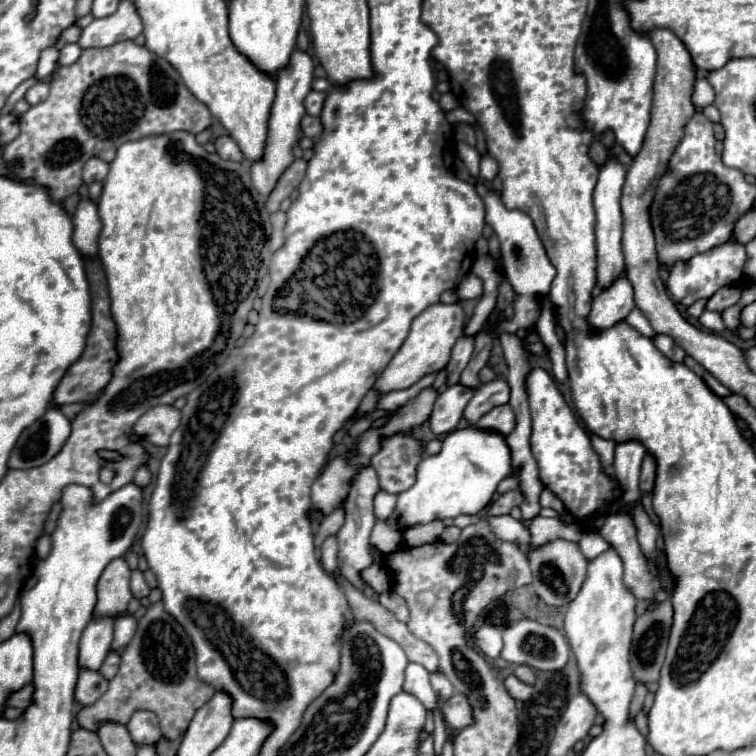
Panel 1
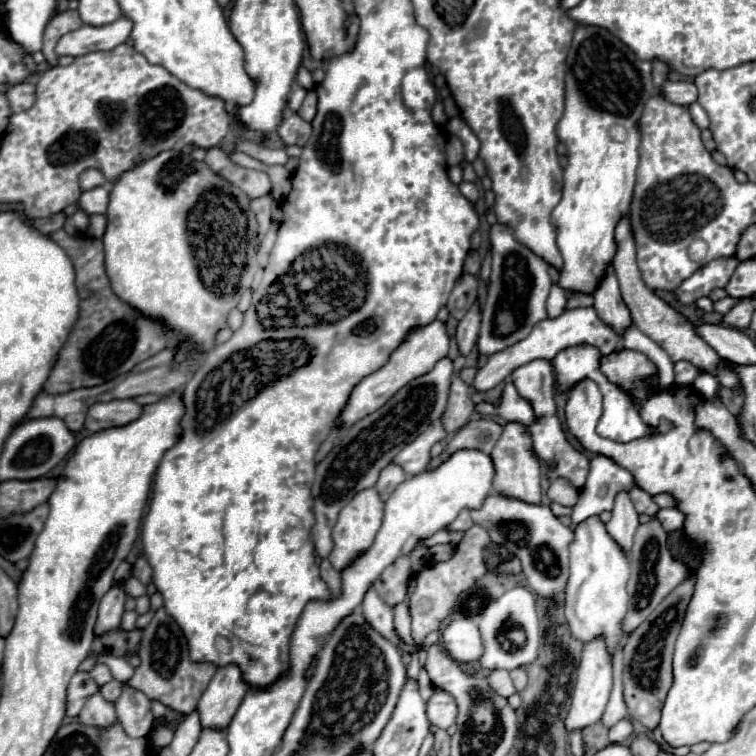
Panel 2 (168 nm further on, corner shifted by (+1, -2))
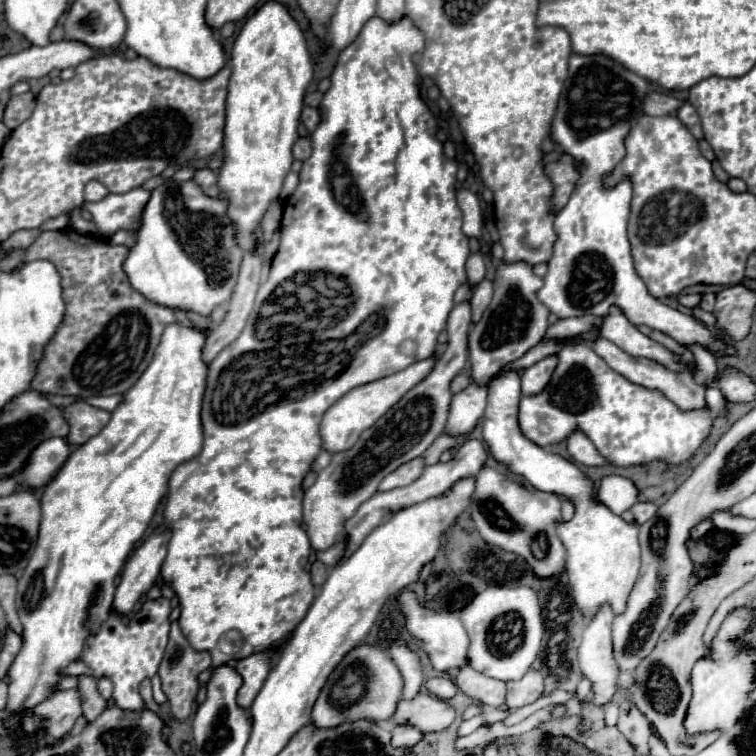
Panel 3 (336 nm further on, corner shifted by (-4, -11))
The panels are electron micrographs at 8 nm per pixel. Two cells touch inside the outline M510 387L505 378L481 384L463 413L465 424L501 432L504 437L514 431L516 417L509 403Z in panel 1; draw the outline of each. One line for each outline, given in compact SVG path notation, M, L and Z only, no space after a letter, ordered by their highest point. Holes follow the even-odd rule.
M497 377L493 382L481 384L466 405L463 413L465 424L475 426L490 409L509 403L509 399L510 387L504 377Z
M510 403L496 406L484 414L475 426L496 430L496 432L501 432L504 437L508 437L516 426L514 410L512 410Z

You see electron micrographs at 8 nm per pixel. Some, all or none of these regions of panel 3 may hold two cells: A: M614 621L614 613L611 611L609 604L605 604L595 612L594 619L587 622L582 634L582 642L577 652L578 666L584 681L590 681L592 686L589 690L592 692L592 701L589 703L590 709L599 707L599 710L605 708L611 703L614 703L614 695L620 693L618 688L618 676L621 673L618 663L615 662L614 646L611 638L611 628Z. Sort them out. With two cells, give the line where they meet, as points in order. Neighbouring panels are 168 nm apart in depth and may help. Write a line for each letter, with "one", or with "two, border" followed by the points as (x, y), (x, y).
A: one

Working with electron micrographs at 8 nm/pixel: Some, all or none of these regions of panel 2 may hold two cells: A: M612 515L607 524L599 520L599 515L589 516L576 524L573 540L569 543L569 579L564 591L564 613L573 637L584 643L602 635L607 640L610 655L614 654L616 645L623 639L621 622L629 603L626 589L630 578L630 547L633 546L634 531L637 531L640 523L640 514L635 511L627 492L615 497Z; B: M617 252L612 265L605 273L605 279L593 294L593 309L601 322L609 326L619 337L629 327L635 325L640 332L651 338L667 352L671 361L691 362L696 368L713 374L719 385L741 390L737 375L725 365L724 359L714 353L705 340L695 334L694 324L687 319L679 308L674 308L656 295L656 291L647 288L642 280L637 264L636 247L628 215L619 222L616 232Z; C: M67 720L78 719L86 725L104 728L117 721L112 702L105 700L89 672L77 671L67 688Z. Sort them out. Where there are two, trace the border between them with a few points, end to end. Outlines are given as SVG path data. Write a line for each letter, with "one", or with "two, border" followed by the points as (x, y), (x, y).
A: two, border (606, 524), (608, 533), (628, 556)
B: two, border (612, 265), (620, 296), (631, 314), (633, 324)
C: two, border (99, 689), (94, 691), (85, 700), (77, 717)

